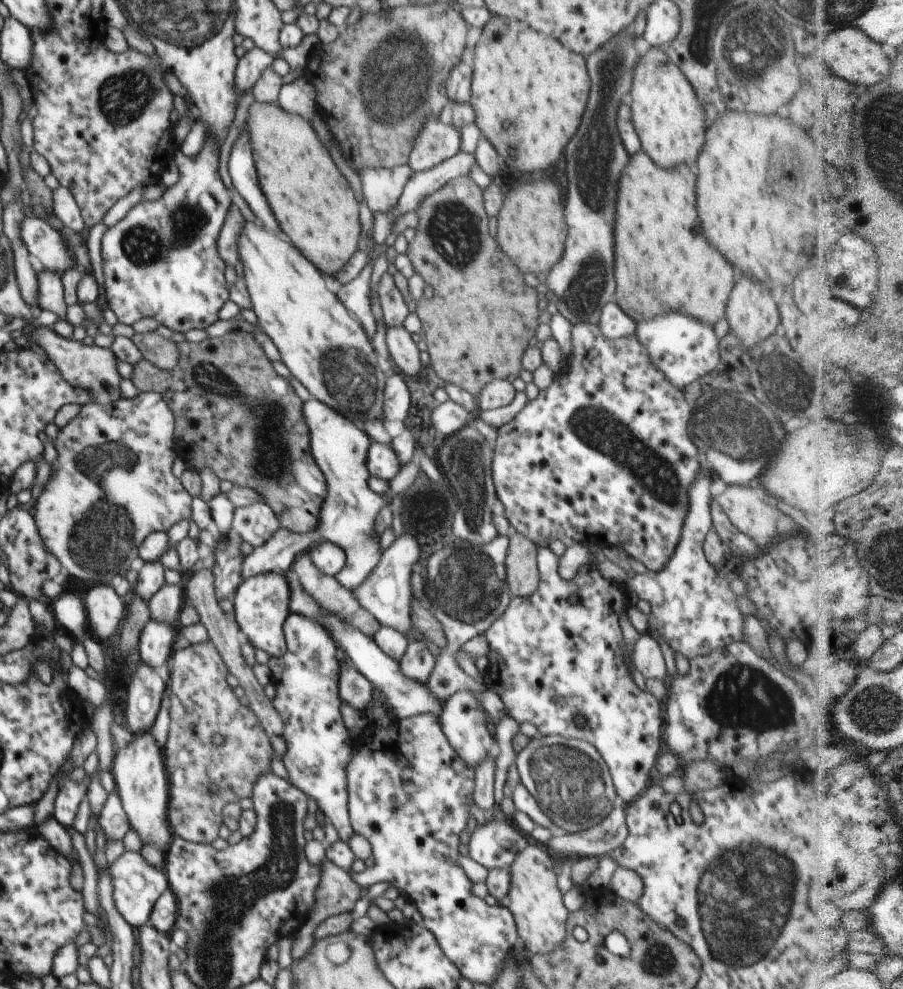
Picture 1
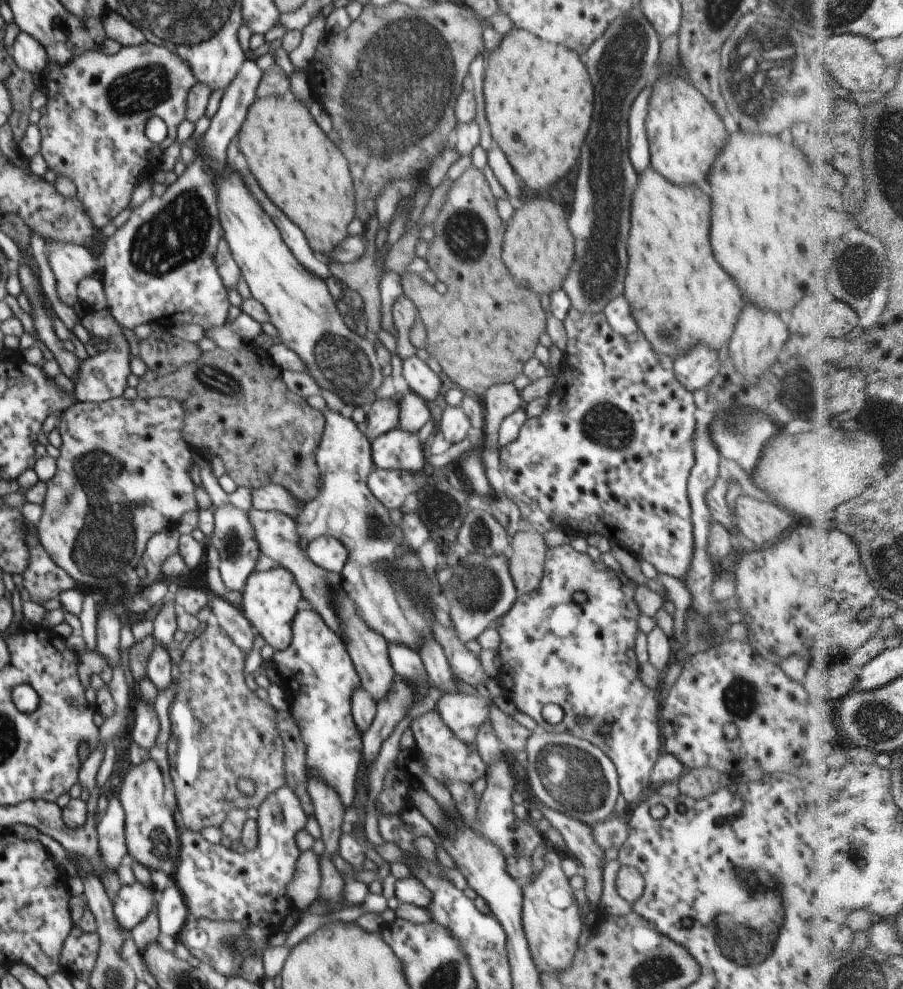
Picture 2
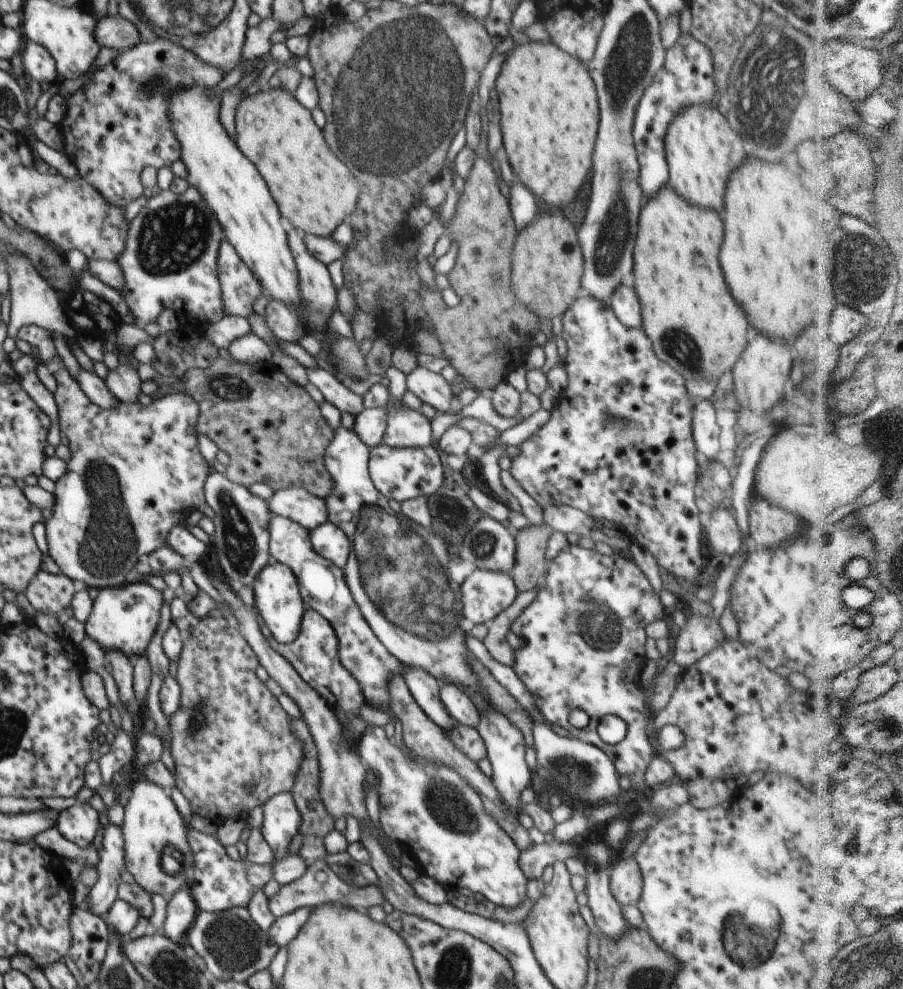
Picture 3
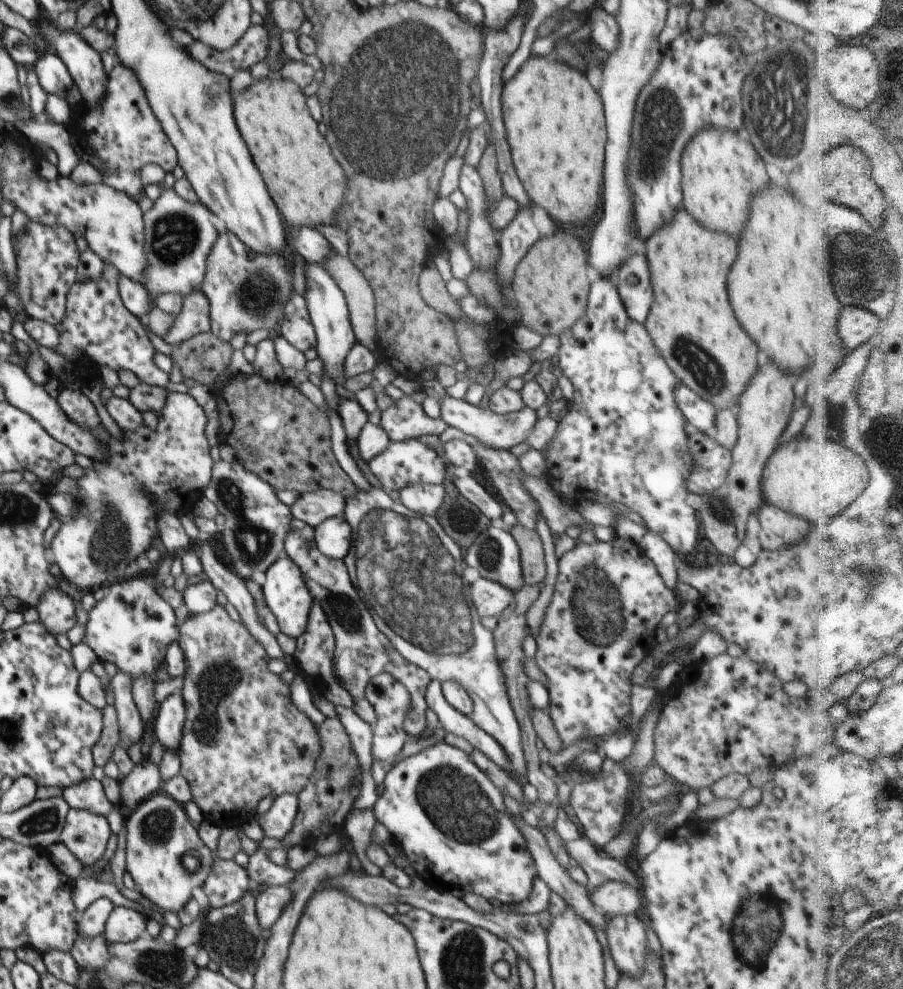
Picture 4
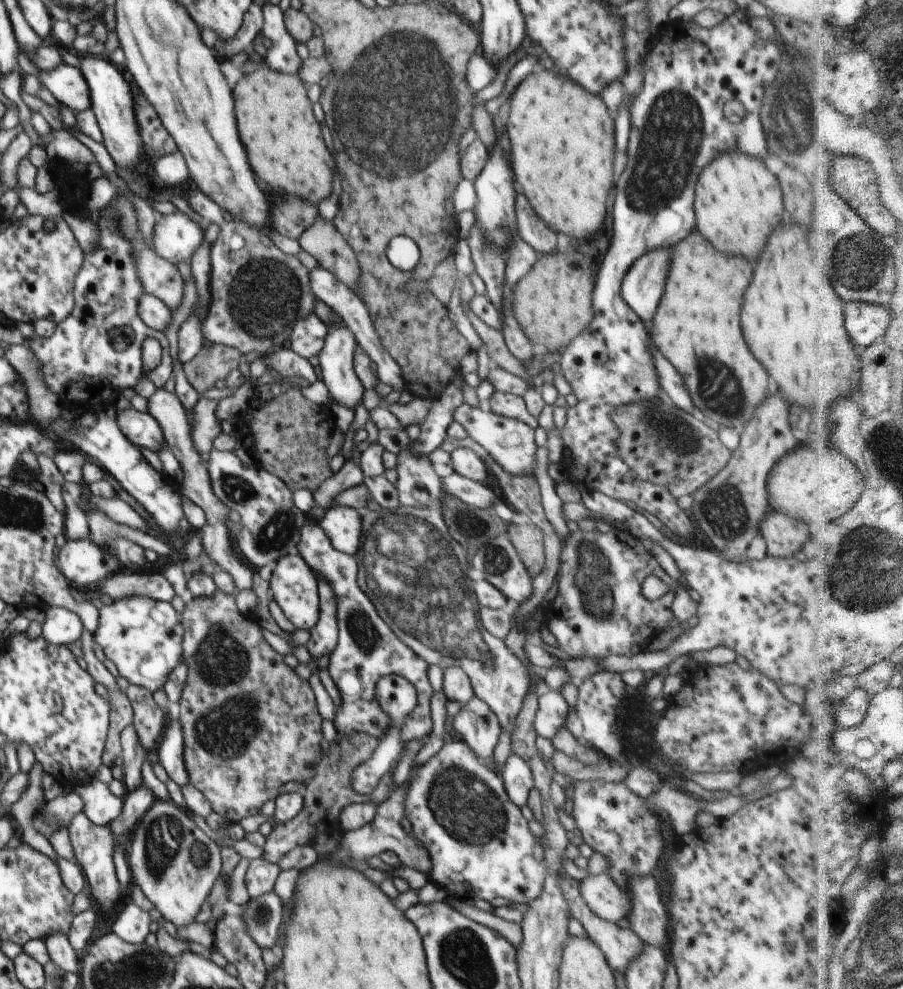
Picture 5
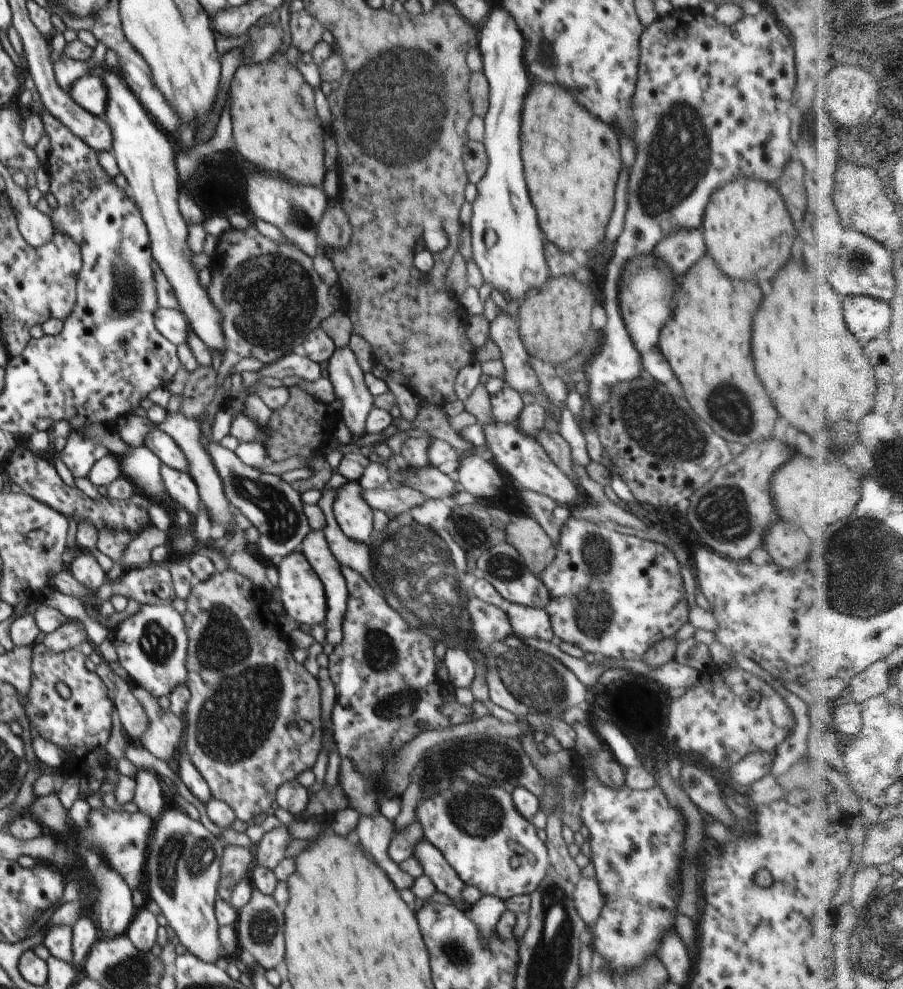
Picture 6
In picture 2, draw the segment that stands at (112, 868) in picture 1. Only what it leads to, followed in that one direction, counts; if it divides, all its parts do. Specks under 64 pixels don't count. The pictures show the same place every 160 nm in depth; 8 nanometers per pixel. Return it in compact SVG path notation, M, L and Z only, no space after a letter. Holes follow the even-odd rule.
M136 881L132 886L123 886L113 898L113 913L122 929L131 931L148 916L157 895L154 888L145 887Z

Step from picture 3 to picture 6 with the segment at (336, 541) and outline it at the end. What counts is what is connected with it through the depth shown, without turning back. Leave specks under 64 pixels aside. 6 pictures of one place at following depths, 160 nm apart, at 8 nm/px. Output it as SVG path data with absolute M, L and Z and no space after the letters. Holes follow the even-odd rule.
M348 481L337 489L333 502L333 513L338 526L349 539L370 543L375 532L372 527L372 507L363 497L359 481Z

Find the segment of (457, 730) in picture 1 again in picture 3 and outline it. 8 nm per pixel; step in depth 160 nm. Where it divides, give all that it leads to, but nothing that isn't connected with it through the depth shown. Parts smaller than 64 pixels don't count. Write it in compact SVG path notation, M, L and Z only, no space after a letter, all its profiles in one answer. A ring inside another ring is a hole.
M442 683L439 695L446 710L458 721L459 725L475 728L480 712L468 695L456 685Z

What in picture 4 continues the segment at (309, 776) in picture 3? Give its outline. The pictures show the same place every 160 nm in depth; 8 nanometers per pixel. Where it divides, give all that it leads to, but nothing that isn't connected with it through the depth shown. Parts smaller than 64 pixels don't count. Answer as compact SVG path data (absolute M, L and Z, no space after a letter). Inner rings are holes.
M338 717L326 719L317 726L321 742L321 755L316 761L316 770L312 773L308 784L297 794L299 807L293 828L281 839L284 850L292 850L296 846L309 847L320 836L342 830L347 814L352 809L360 794L362 774L348 732Z

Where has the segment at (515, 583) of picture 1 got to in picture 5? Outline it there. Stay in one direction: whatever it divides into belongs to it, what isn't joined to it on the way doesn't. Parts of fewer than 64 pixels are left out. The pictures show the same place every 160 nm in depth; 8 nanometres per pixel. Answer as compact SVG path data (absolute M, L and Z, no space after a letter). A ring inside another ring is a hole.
M510 523L506 534L514 545L528 574L534 578L545 565L544 536L542 529L534 523Z

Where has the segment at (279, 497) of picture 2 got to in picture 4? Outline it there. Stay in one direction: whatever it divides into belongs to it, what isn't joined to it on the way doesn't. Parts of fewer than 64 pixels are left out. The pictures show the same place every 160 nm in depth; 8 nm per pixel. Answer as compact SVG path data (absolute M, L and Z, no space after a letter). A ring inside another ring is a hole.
M318 489L301 493L290 508L294 519L315 527L327 518L342 516L346 500L348 498L343 494L336 493L332 489Z

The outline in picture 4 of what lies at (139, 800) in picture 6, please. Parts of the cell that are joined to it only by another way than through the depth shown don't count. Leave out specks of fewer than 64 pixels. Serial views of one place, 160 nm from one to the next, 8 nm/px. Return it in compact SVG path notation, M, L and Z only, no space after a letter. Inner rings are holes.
M118 670L109 683L114 691L115 707L119 724L119 740L124 749L132 744L140 744L144 734L143 720L133 699L133 679L129 674Z

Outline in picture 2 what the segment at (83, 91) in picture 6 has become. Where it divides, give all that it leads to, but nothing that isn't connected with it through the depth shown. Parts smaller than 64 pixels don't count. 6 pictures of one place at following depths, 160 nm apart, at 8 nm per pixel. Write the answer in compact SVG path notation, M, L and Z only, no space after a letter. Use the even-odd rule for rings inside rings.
M19 32L10 53L16 64L25 71L42 73L47 64L47 52L41 44L29 34Z

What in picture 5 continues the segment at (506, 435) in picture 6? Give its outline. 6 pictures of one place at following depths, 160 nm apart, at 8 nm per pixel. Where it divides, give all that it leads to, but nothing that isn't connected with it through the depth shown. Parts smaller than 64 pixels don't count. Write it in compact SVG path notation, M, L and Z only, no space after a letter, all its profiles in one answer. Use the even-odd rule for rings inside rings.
M462 403L453 412L453 420L462 424L466 436L475 441L478 446L484 447L496 464L499 464L507 473L516 476L534 477L536 466L536 442L534 429L525 422L497 415L490 411L482 411L479 407Z

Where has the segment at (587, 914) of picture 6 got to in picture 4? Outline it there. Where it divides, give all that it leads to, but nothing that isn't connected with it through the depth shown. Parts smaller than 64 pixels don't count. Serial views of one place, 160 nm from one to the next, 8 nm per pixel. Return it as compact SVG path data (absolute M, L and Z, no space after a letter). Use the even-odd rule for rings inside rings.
M606 881L591 892L594 906L607 917L634 915L642 908L642 898L633 886Z

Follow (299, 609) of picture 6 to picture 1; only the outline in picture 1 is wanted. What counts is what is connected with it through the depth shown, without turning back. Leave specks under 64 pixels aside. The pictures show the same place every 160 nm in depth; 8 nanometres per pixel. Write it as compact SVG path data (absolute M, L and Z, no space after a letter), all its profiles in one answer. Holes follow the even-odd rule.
M265 573L243 580L234 596L235 621L248 643L274 658L282 657L287 650L283 627L288 614L291 614L288 588L288 580L282 574Z

